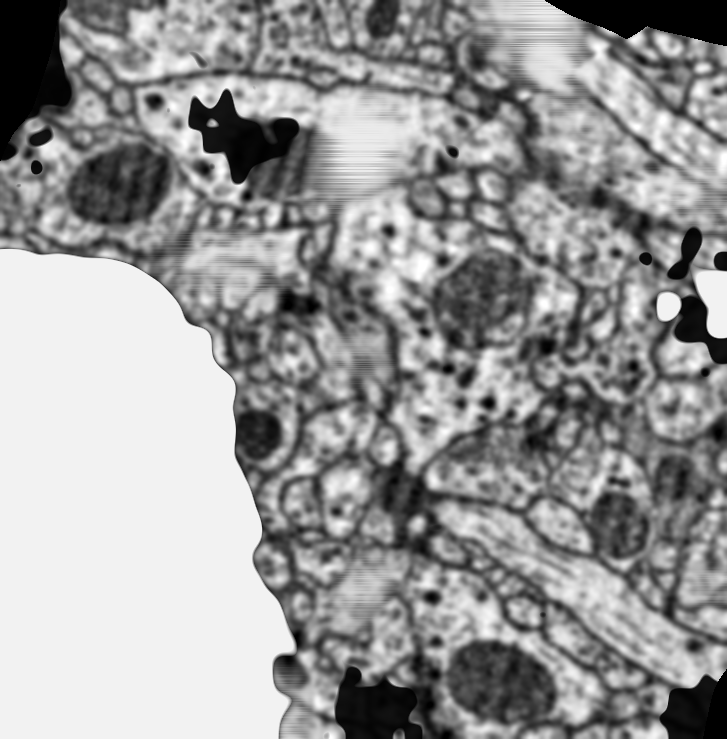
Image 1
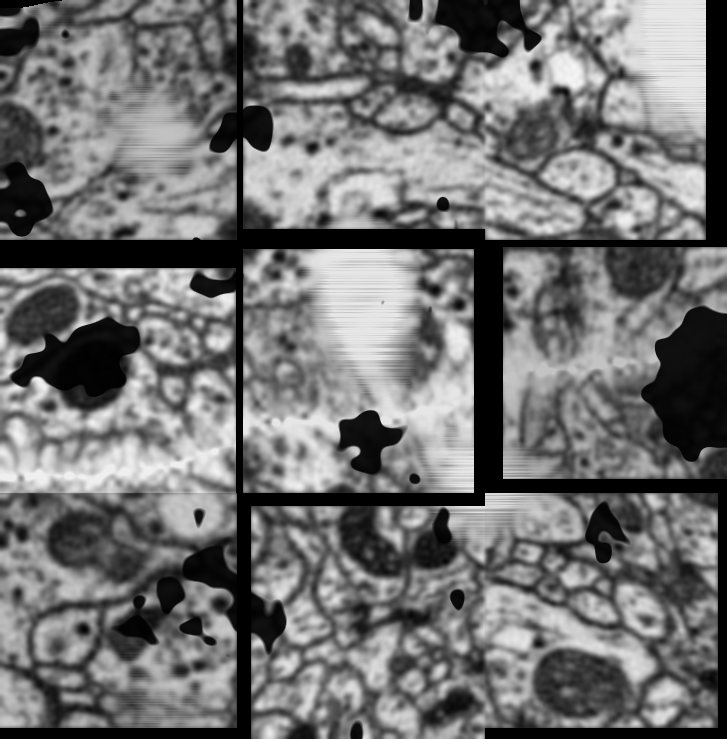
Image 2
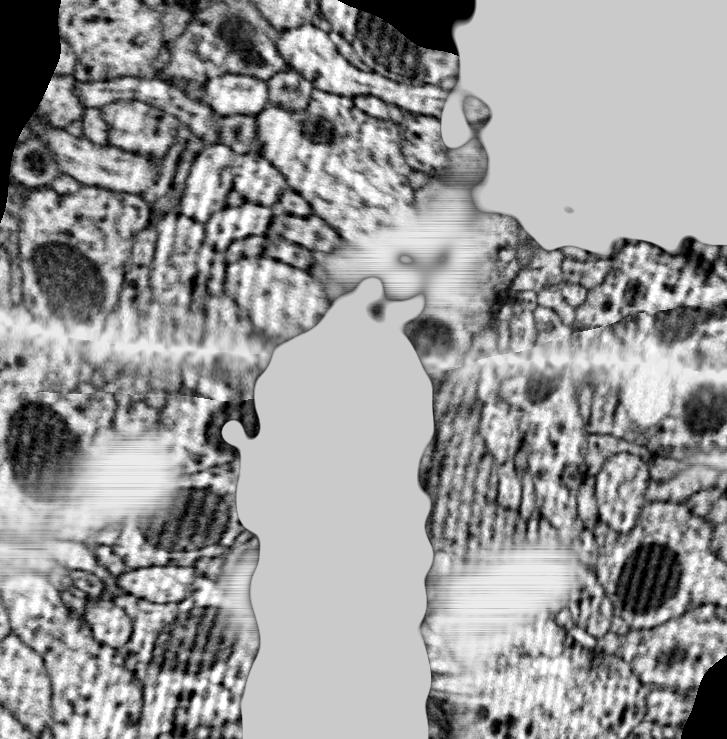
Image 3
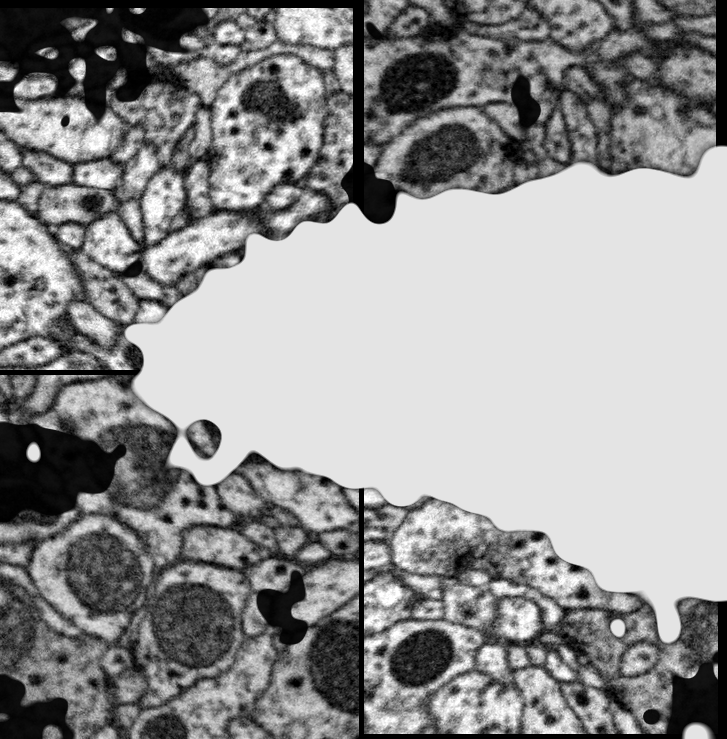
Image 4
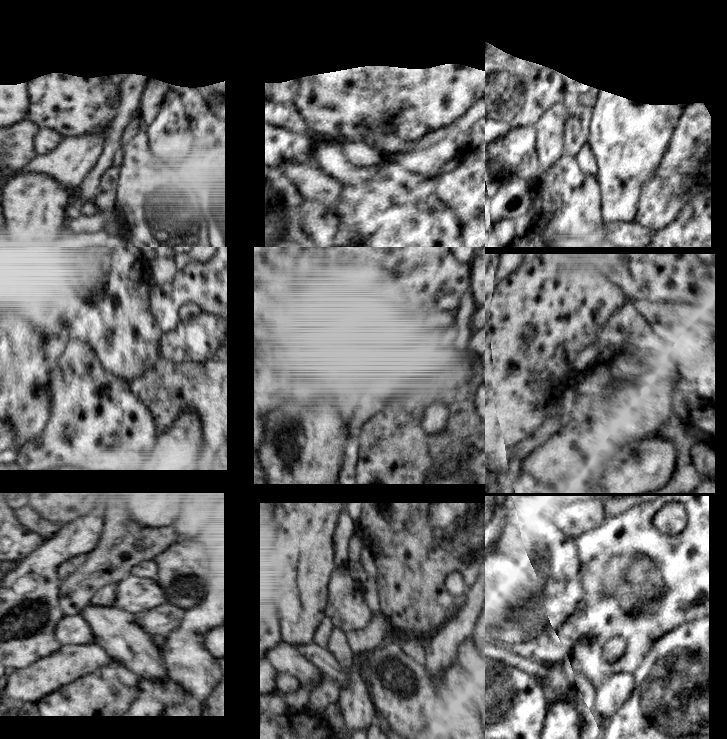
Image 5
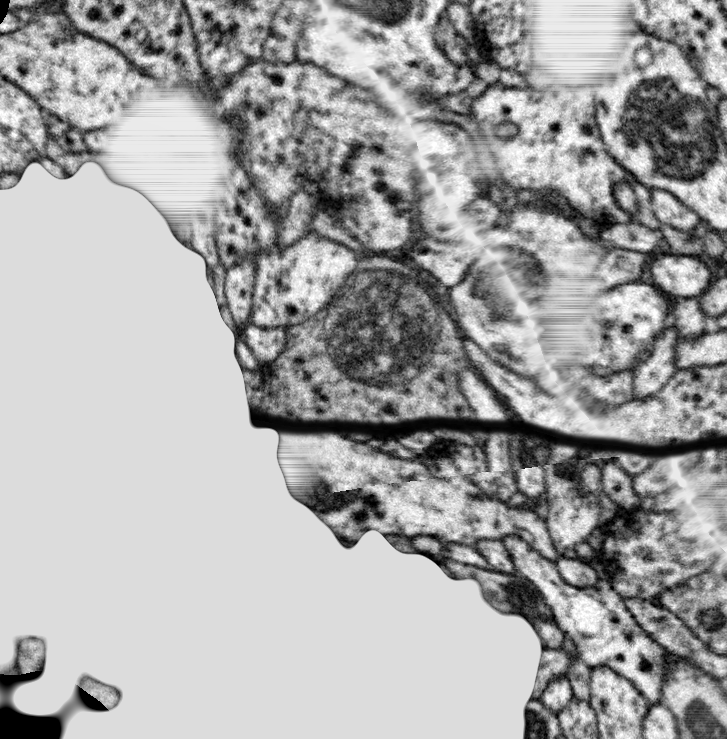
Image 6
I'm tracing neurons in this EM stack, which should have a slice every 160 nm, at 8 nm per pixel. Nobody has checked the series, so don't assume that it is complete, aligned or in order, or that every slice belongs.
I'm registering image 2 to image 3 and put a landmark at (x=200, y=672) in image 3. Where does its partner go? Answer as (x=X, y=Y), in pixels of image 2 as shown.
(x=524, y=96)

